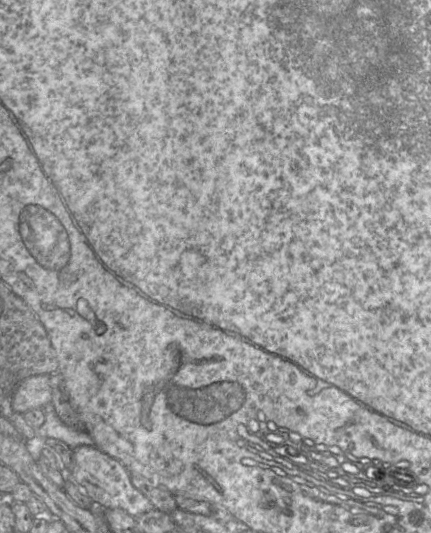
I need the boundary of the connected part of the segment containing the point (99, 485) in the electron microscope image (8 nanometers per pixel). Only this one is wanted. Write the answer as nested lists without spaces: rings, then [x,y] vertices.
[[[95,445],[73,449],[72,469],[66,474],[100,509],[122,509],[133,517],[154,510],[152,503],[133,486],[125,466]]]

